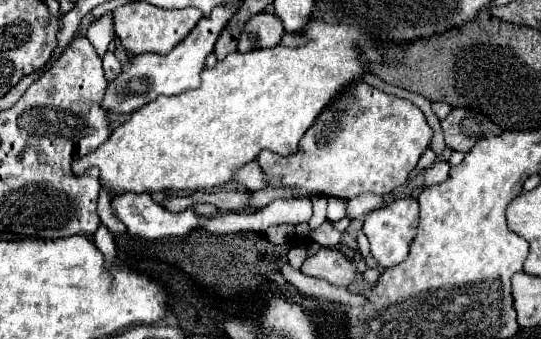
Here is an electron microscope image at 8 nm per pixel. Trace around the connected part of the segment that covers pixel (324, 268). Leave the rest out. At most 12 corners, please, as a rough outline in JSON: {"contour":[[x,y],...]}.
{"contour":[[321,247],[301,271],[337,287],[357,277],[355,263],[339,249]]}

